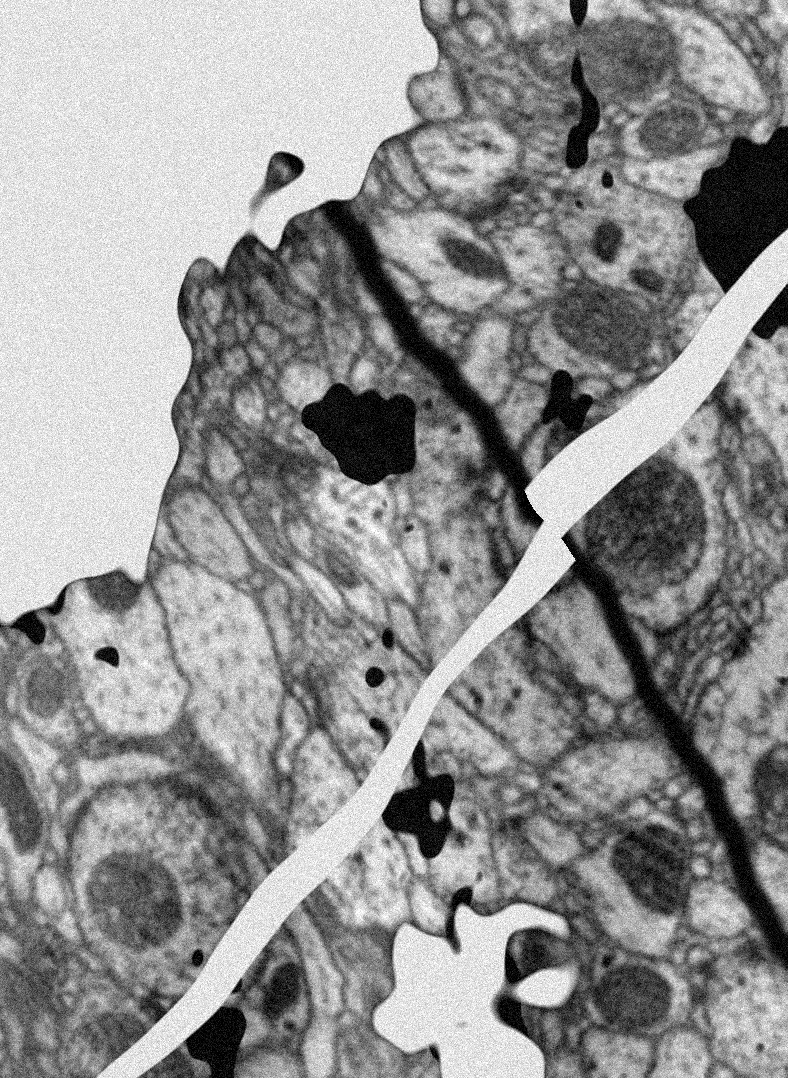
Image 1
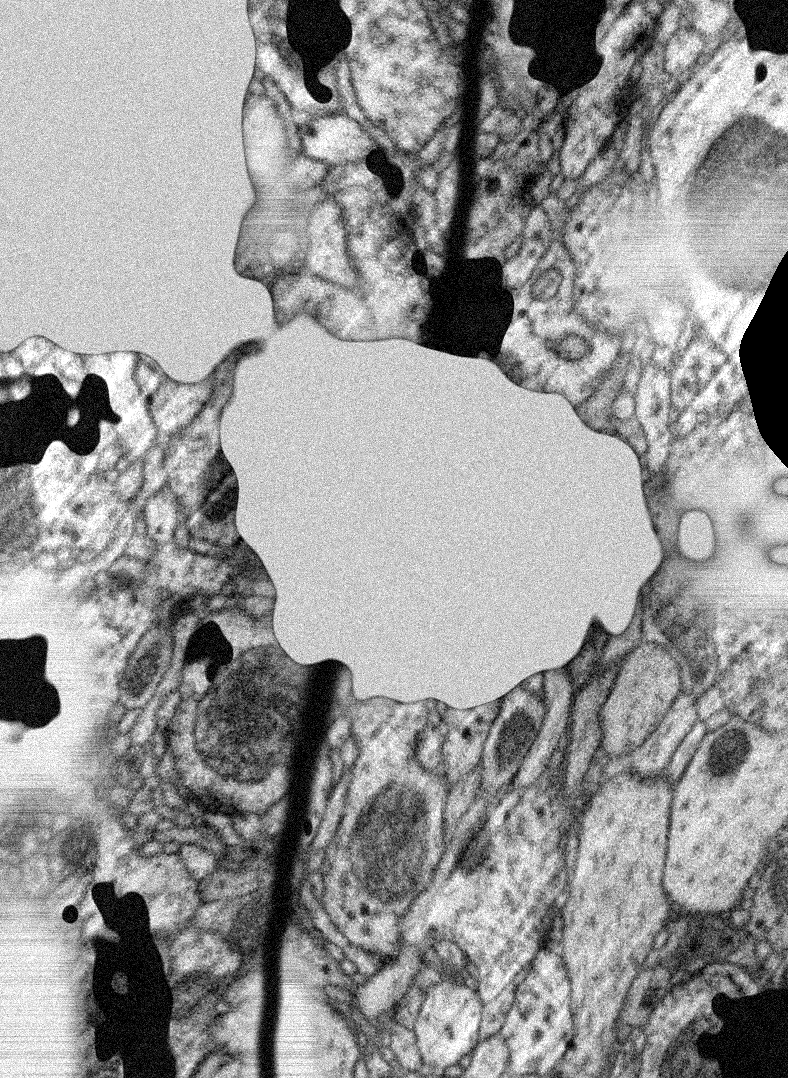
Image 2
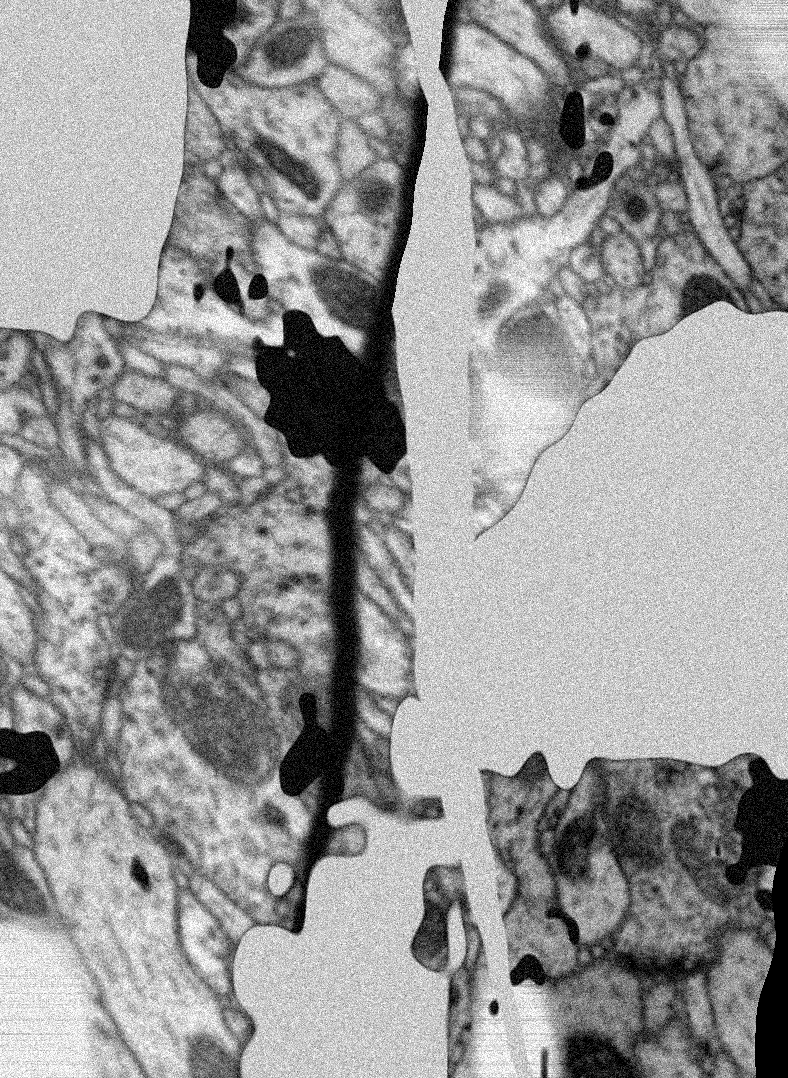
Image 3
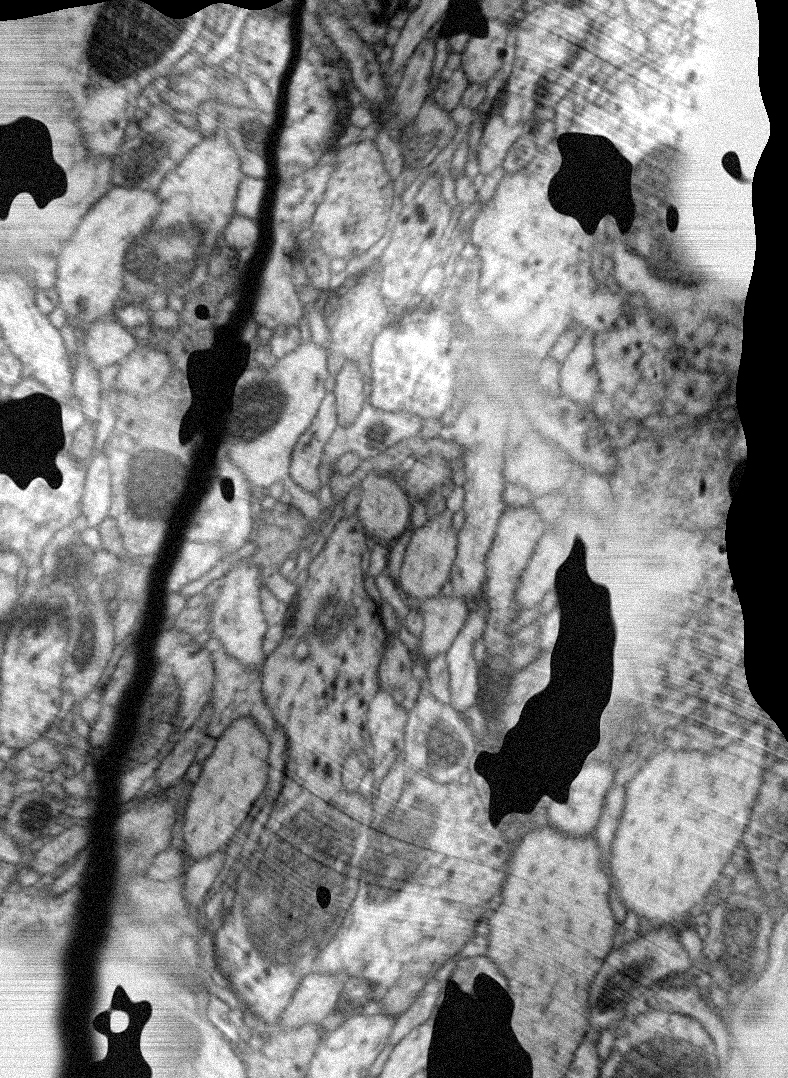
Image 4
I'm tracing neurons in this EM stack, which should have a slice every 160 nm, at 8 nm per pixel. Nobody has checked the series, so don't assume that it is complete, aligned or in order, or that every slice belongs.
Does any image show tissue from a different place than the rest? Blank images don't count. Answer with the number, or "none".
none

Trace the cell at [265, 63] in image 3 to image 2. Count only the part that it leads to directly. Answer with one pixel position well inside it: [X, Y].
[286, 56]

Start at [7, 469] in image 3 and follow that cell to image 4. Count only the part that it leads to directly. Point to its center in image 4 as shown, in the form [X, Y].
[547, 564]

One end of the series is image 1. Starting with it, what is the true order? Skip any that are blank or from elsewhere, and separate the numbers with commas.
1, 2, 4, 3

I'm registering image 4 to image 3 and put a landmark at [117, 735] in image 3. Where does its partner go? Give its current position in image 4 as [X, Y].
[498, 836]

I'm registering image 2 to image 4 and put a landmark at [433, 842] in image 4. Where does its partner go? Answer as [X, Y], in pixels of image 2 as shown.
[518, 822]

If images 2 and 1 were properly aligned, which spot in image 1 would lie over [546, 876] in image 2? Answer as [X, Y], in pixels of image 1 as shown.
[304, 662]

